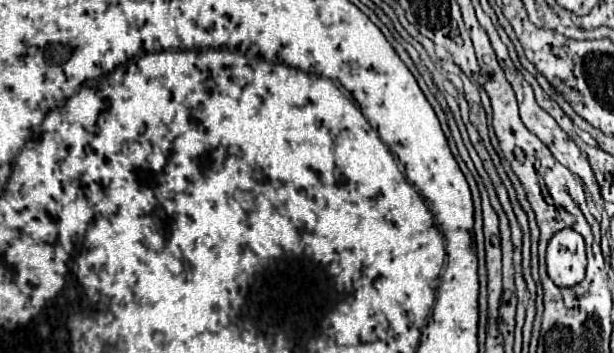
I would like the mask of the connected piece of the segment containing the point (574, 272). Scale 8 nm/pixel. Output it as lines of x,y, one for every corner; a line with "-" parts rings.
571,228
559,230
547,246
547,272
557,286
573,286
585,278
585,240

